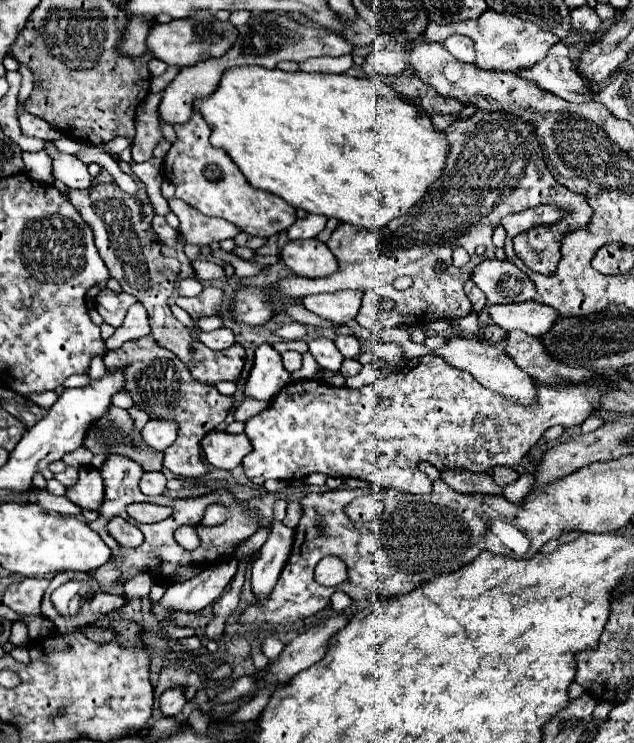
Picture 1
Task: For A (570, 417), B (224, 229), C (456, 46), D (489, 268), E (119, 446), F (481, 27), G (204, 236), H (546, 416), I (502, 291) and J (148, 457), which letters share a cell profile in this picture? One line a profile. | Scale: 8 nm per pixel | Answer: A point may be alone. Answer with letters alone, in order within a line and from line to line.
A H
B G
C
D I
E J
F

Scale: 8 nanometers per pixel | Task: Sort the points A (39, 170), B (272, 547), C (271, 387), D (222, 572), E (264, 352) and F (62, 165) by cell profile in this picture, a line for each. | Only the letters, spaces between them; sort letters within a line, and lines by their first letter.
A
B
C E
D
F

